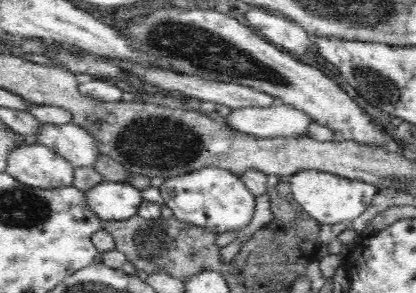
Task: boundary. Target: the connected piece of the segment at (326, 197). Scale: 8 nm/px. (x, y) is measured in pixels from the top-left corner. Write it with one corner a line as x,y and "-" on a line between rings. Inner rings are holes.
317,170
298,171
289,177
289,185
294,195
294,200
302,206
304,212
309,214
320,224
334,225
334,223
350,223
357,219
368,209
374,195
379,188
370,183
363,183
358,179
347,179
335,174

